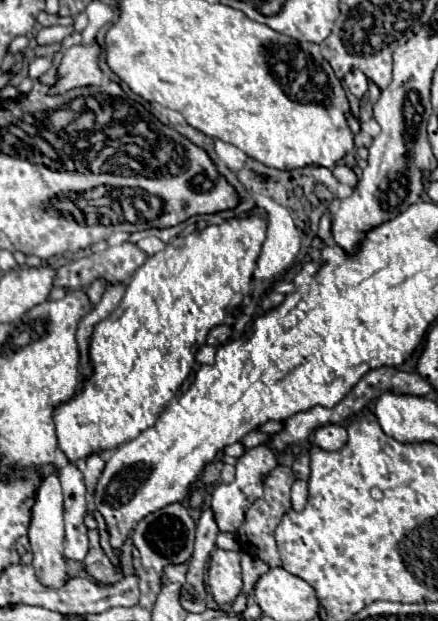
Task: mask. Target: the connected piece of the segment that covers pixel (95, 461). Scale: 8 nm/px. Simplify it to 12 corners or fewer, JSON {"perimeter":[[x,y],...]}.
{"perimeter":[[101,454],[85,458],[85,486],[93,494],[105,462]]}

